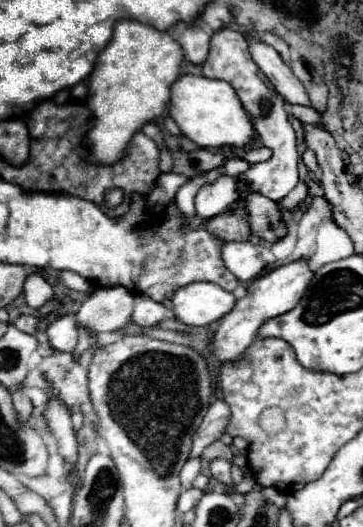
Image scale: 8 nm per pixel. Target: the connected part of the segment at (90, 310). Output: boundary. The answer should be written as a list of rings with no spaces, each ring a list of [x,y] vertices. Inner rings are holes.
[[[98,288],[82,302],[80,310],[76,312],[76,322],[92,334],[122,330],[132,320],[132,310],[134,294],[126,288]]]

